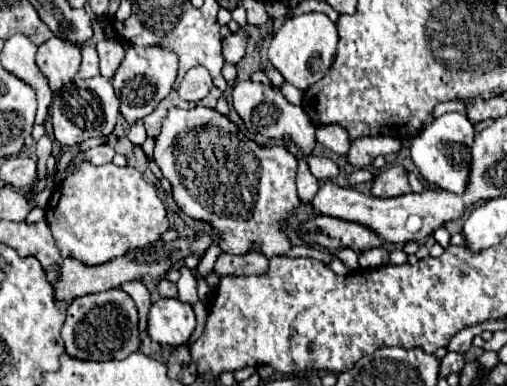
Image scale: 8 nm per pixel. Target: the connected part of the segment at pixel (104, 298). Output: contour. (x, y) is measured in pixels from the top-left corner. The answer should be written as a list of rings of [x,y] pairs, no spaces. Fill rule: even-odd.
[[[120,288],[74,298],[66,310],[66,322],[62,326],[62,340],[64,340],[68,356],[76,356],[78,360],[124,360],[124,356],[130,356],[140,346],[138,312],[136,312],[134,300]]]

